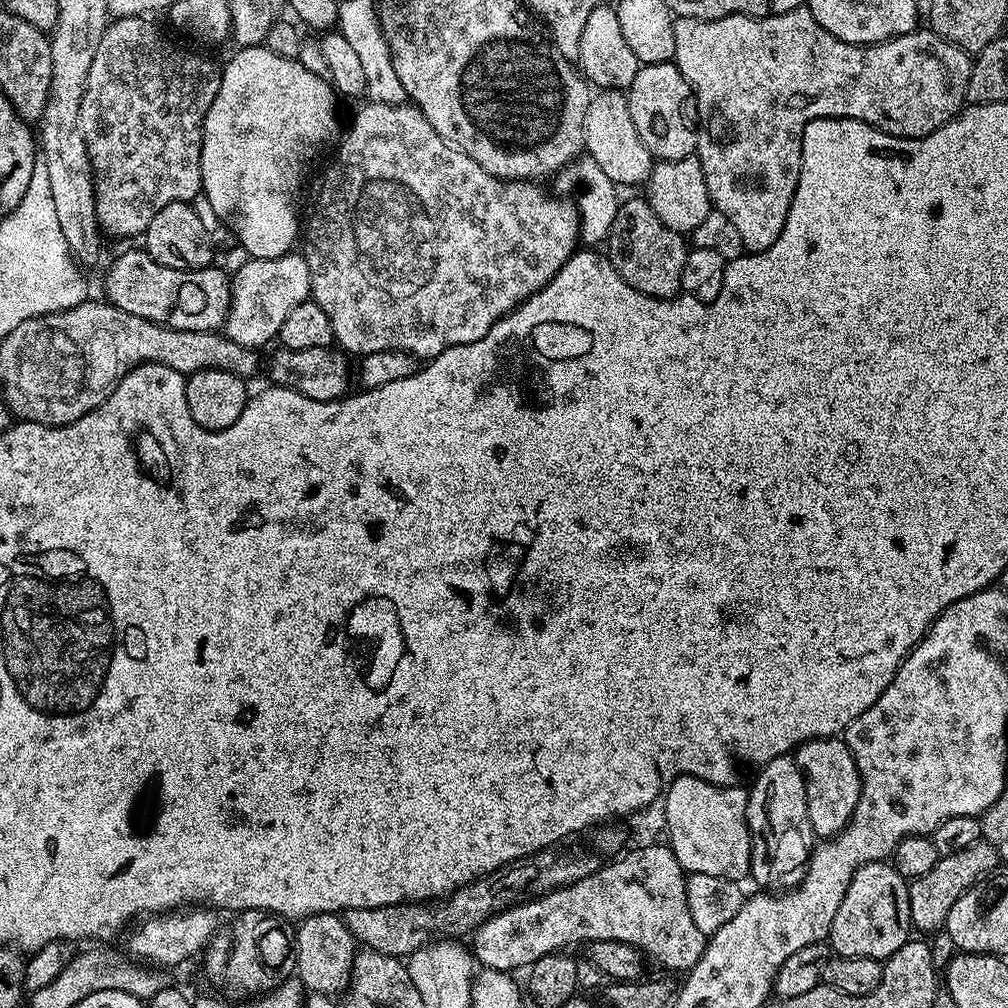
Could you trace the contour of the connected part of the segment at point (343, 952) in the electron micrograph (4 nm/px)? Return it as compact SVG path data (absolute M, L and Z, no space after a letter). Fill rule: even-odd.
M319 912L299 921L294 928L296 934L295 975L309 993L339 997L352 981L352 967L358 945L345 926L343 919L335 912Z

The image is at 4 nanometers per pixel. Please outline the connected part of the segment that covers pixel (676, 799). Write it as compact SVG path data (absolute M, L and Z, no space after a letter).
M678 776L673 784L671 784L662 797L662 805L664 804L664 820L670 832L670 847L674 858L678 858L678 862L683 866L685 873L688 874L714 874L714 878L726 878L737 882L743 881L743 876L747 877L752 871L750 866L750 858L752 857L752 835L748 829L748 819L746 818L746 810L748 809L748 788L744 786L725 786L723 784L711 784L697 776Z

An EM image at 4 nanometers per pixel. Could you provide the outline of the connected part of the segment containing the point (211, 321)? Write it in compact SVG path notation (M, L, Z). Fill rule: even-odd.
M137 248L122 253L109 266L103 293L107 303L126 310L126 314L138 314L174 330L214 332L223 329L232 301L232 281L223 267L209 266L193 272L174 270L162 266L148 251Z

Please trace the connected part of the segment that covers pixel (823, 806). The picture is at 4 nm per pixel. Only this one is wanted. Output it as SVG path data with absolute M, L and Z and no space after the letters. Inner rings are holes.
M823 736L808 740L795 749L794 759L804 776L806 786L806 814L810 814L810 826L820 838L831 838L845 828L858 806L860 775L850 754L847 742L835 736Z

